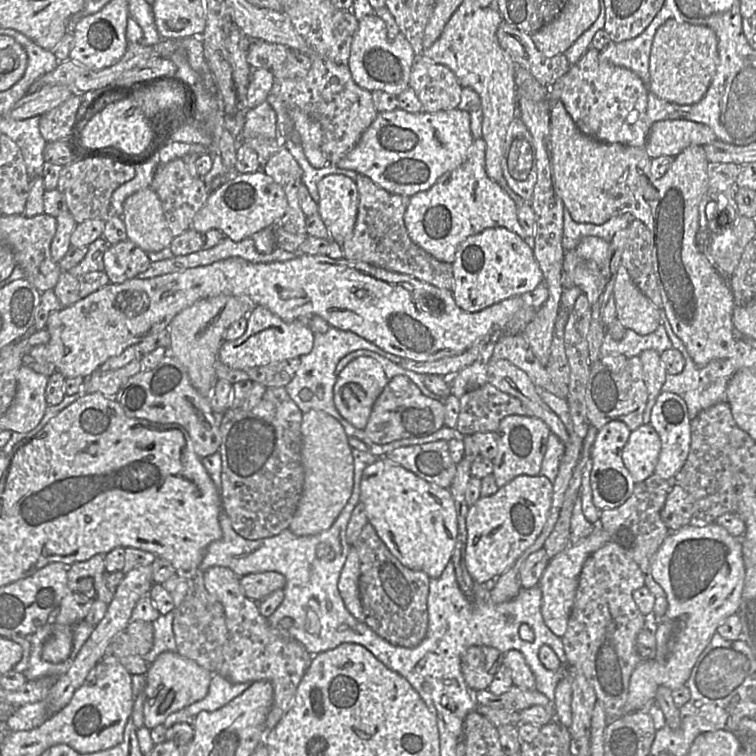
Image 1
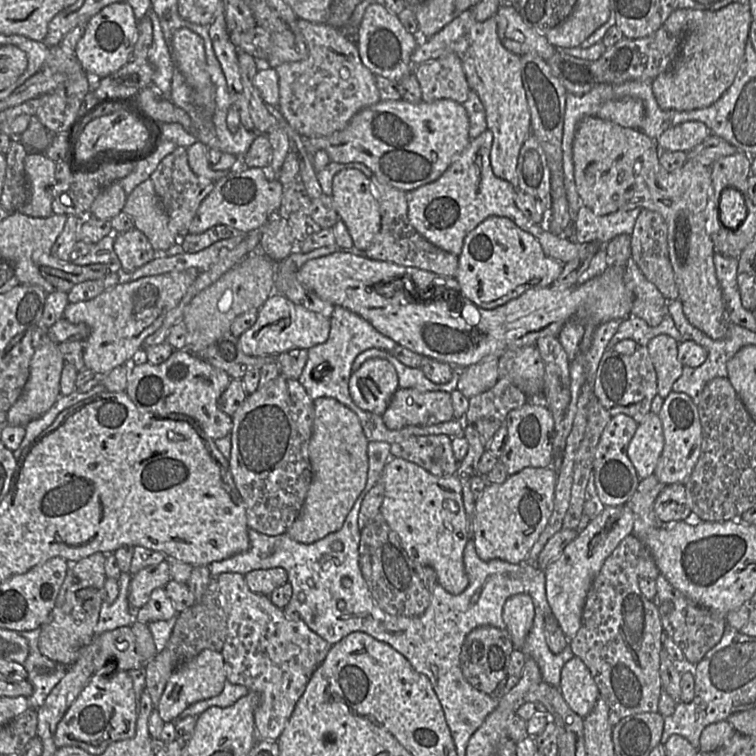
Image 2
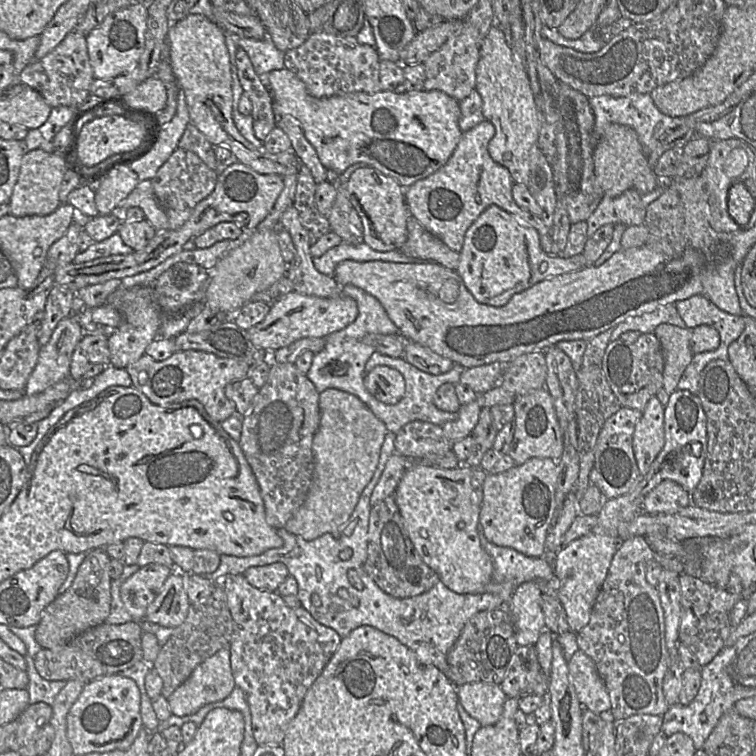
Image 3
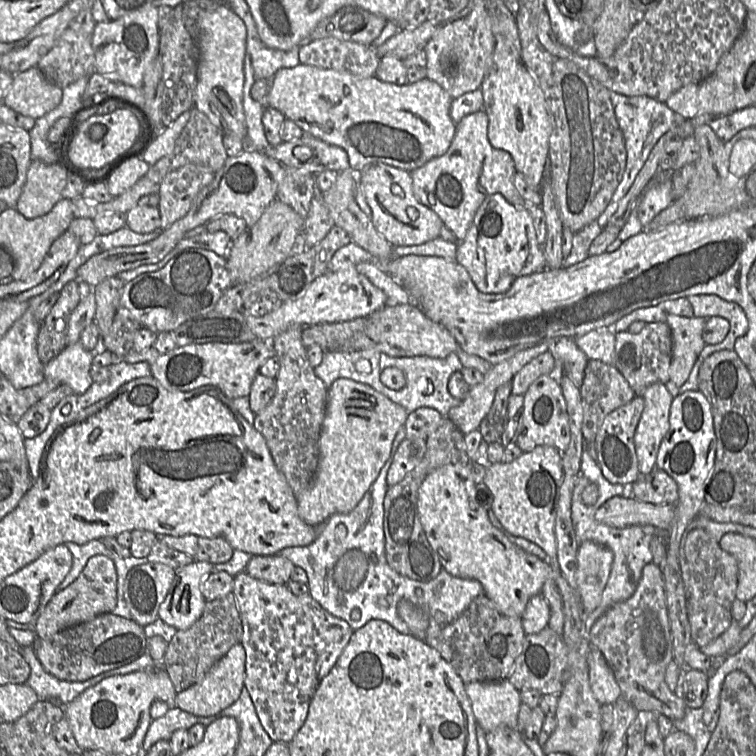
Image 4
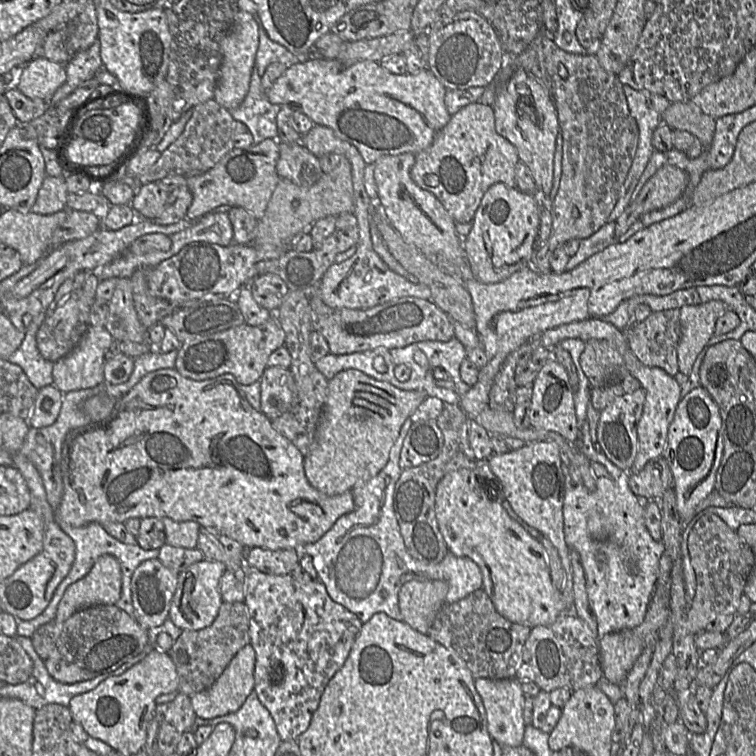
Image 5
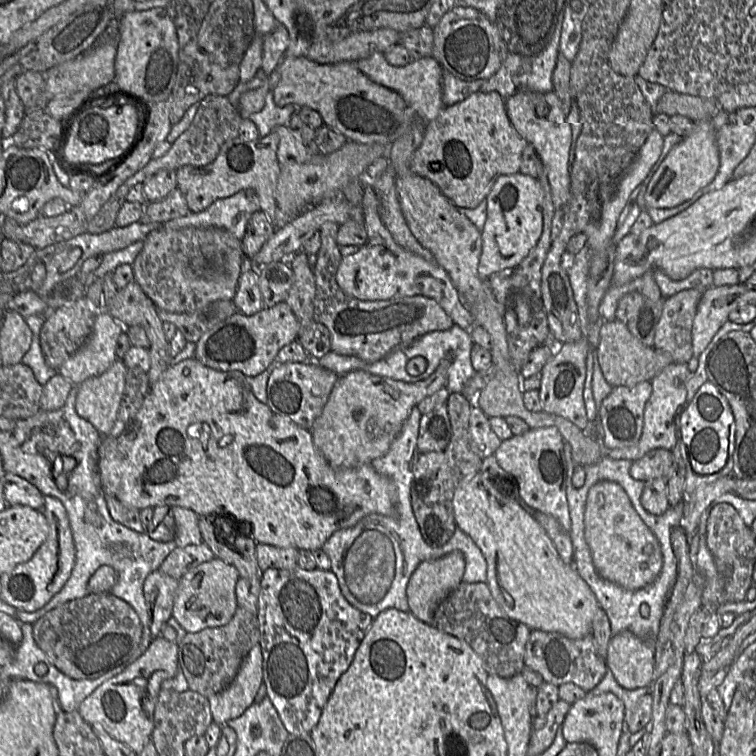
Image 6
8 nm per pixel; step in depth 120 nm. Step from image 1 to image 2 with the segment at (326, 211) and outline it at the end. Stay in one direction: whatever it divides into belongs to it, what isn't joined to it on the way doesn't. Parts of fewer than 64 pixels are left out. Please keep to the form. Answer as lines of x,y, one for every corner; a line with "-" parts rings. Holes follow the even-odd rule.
358,169
342,170
333,178
331,197
339,219
344,222
352,238
353,250
364,252
381,227
379,204
373,195
370,178

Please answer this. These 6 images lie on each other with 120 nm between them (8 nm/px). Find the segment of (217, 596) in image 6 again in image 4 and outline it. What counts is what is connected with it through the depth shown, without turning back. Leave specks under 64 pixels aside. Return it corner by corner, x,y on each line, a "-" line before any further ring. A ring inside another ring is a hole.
193,561
175,571
175,579
169,592
159,607
159,619
177,630
190,628
203,614
206,600
201,593
202,580
214,572
214,565
208,562

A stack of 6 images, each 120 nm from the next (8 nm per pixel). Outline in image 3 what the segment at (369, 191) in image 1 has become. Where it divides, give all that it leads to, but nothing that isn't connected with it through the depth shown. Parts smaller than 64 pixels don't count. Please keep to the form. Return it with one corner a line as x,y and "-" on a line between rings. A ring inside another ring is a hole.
412,215
407,221
407,239
400,251
417,261
434,262
453,270
456,270
460,257
460,252
449,248

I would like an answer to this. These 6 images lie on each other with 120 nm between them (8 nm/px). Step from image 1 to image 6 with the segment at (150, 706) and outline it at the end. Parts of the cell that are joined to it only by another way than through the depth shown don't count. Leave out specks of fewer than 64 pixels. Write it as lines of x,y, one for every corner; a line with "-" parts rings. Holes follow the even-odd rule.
259,644
255,645
243,660
239,671
232,683
222,692
207,697
213,717
213,722
226,725
230,720
240,717
250,707
263,683
263,656

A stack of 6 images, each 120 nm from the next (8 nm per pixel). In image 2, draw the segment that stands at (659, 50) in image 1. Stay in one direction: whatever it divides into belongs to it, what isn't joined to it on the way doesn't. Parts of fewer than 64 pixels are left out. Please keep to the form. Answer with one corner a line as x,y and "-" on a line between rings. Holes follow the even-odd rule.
734,1
719,10
675,9
662,25
682,39
672,67
652,81
657,104
664,110
688,111
716,102
733,83
745,54
753,21
746,1

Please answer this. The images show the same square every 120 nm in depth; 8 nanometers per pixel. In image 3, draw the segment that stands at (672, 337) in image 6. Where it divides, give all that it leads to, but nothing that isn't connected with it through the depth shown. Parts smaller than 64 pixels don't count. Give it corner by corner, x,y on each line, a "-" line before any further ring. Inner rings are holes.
654,332
641,334
633,343
626,343
620,338
610,341
601,369
621,407
643,412
650,398
663,386
664,354
661,344

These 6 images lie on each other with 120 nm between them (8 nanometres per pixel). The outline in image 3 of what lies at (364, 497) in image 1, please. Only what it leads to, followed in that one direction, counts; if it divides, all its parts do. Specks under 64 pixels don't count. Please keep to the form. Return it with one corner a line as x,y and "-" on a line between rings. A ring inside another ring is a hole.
410,463
395,492
408,535
422,560
457,594
483,593
493,577
493,561
482,547
480,509
472,502
474,469
465,465
446,469

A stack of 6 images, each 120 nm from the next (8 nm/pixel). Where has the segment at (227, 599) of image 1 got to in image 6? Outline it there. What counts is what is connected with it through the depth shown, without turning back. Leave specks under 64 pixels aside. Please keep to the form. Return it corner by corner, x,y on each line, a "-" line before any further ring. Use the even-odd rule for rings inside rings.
298,566
261,573
256,617
267,696
290,735
310,733
373,618
345,599
331,570
307,571

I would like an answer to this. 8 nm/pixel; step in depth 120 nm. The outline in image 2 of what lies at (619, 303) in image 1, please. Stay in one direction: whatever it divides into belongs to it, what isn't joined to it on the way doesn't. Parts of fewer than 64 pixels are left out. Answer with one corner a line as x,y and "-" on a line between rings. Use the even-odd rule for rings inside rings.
631,258
628,259
626,263
624,279
628,289
633,295
630,316
639,317
652,327
660,324
667,313
668,301
663,297
657,287
645,278

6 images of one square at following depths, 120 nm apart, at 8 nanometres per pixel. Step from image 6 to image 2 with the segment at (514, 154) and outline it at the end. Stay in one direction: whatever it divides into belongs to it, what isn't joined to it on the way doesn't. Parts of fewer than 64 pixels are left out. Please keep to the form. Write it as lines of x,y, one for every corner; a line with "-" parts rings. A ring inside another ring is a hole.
486,129
472,139
453,160
446,171
435,181
408,192
408,217
412,226
435,246
459,255
466,235
489,216
502,216
532,234
541,244
544,253
567,264
575,259
585,244
565,236
553,234
546,224
536,224
524,216
515,204
516,188
507,180
497,177
490,163
493,133

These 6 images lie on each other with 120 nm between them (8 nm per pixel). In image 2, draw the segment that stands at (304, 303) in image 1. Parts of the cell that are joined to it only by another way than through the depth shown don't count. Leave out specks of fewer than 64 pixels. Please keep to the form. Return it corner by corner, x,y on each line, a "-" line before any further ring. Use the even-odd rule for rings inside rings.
340,250
326,256
309,260
298,271
298,280
301,282
303,286
313,291
322,300
327,301
333,304
334,306
341,306
359,315
360,317
368,321
378,332
390,338
396,344
403,346
413,351
414,353
417,353
424,357
428,357
428,358
449,364
452,367
467,368
488,357
499,358
503,353
505,353
508,350
512,350
512,349
516,349
516,348
524,347
524,346
535,345
537,340
542,337
558,336
562,327
568,321
577,321
583,324
584,326
592,325
592,326
598,327
599,325
610,320
625,319
629,317
631,308
632,308
632,303
633,303
633,295
625,283
624,274
625,274
624,266
610,265
599,276
585,283
576,284
568,288
555,288
552,285
550,285
543,288
529,289
523,294
521,294
519,297
514,298
510,300
509,302
507,302
506,304
496,307
494,309
480,308
474,303
472,303
470,300
465,298
461,292
459,283
458,283
459,294
457,297
452,289
444,288
443,302
438,302
437,301
438,290
439,288
443,288
440,286
442,286
443,283
446,283
446,280
448,277
442,277
433,272
415,268
415,267
406,267
406,266
397,265
391,262
374,260
374,259
364,256
362,253
358,253
357,251
341,251
-
189,268
120,282
91,300
69,303
62,318
73,324
84,323
90,329
89,336
83,341
85,368
96,375
106,375
115,367
128,365
142,349
144,340
162,326
167,314
179,304
200,272

